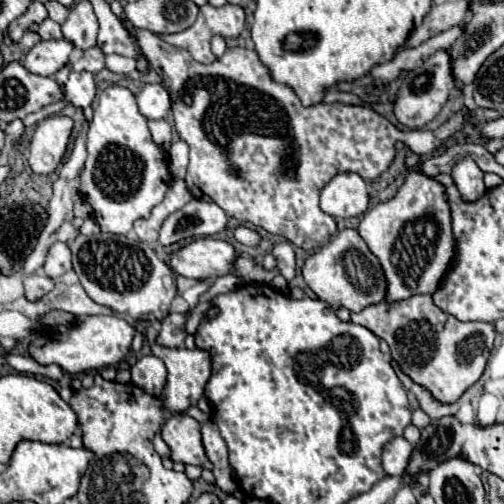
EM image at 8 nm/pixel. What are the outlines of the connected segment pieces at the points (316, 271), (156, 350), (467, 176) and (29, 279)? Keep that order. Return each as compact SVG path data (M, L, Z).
M352 228L338 232L326 246L306 258L302 266L302 276L308 288L324 300L332 310L346 308L350 312L364 310L366 306L378 304L386 294L384 272L376 260L376 256L368 250L366 242Z
M148 326L144 330L144 336L148 338L150 346L152 346L152 354L160 356L166 364L166 370L168 370L168 378L166 378L166 384L162 388L162 394L160 394L160 400L162 400L162 406L168 414L176 414L176 412L186 412L190 406L196 406L196 402L202 398L204 394L204 386L210 378L210 354L208 352L202 352L198 348L194 350L188 350L188 348L162 348L158 346L154 340L156 340L156 334L158 330L154 326Z
M466 156L454 164L452 178L454 178L454 184L458 186L462 198L468 202L478 200L486 192L484 172L478 168L478 164L470 156Z
M30 274L24 280L24 288L26 288L26 298L30 302L36 302L38 298L42 298L44 294L48 294L54 288L54 280L42 274Z

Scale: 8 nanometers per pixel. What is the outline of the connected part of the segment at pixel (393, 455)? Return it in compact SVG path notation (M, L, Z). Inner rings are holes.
M402 436L392 438L382 452L382 468L388 476L402 476L406 466L408 466L408 458L412 454L412 444L406 442Z

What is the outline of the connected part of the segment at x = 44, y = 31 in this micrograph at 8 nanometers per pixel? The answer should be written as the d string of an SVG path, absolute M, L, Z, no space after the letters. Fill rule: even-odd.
M46 18L46 20L40 24L38 36L40 36L42 40L60 40L60 38L64 38L64 36L62 36L62 30L60 30L60 24L54 22L54 20L50 20L50 18Z

